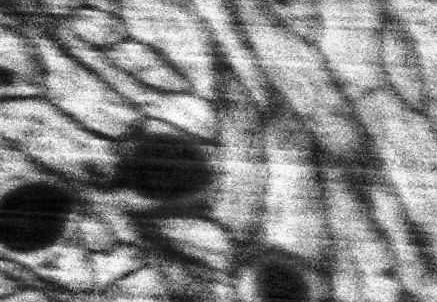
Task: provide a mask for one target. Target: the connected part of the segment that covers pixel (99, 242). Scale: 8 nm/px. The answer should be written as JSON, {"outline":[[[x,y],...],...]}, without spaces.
{"outline":[[[98,216],[82,217],[78,221],[78,231],[80,231],[80,241],[92,251],[109,250],[112,246],[117,245],[118,237],[114,234],[111,227]]]}

